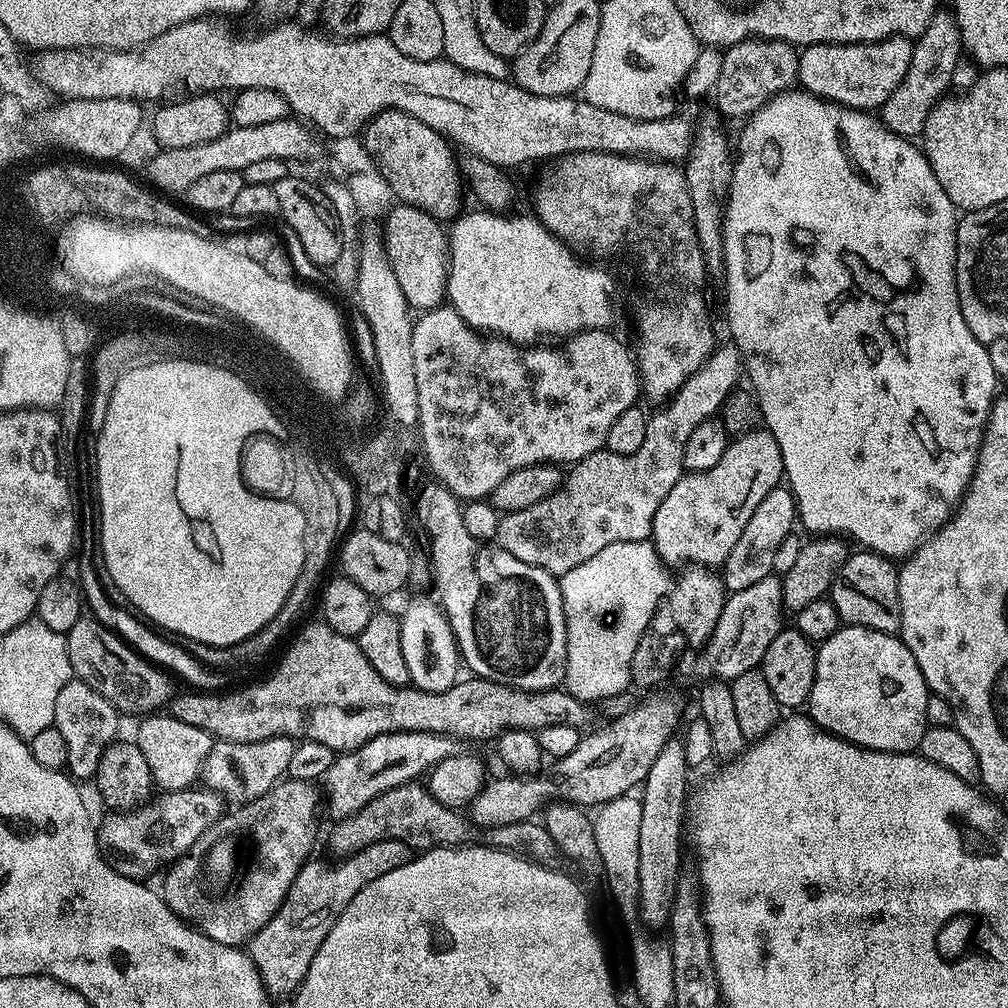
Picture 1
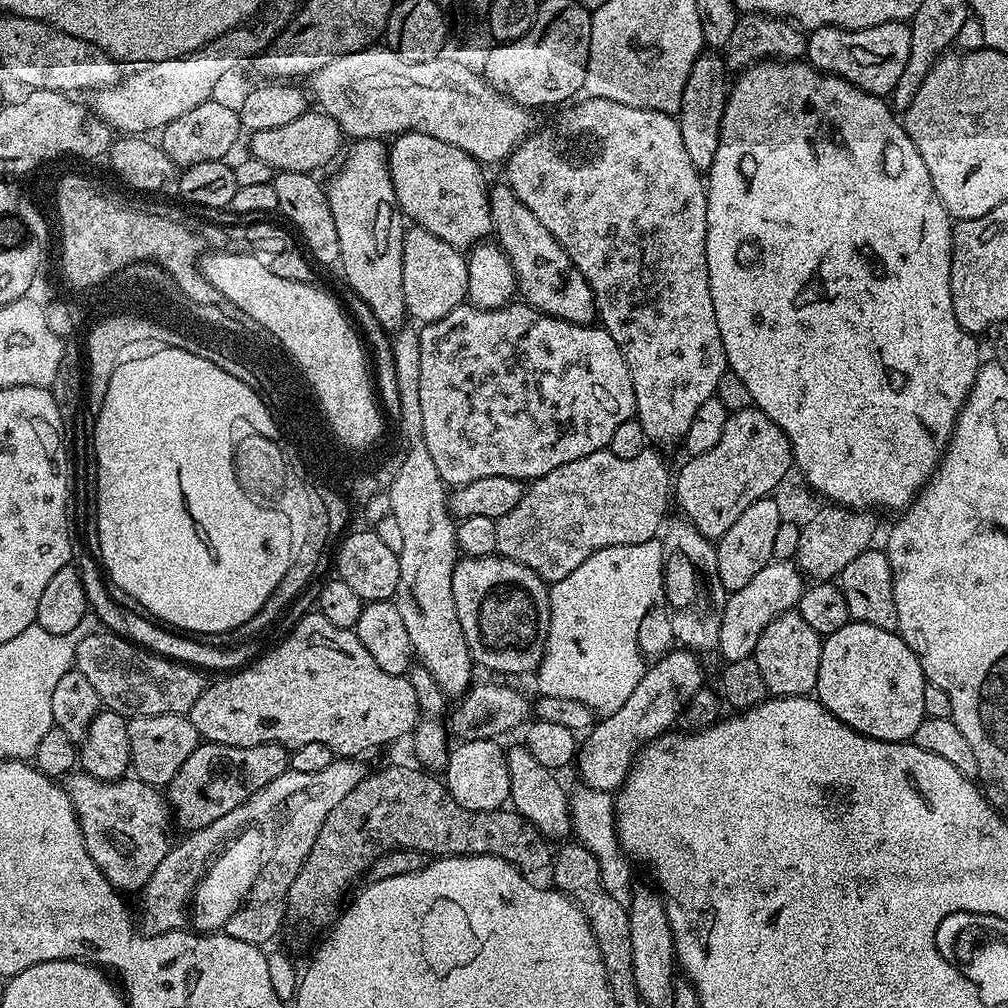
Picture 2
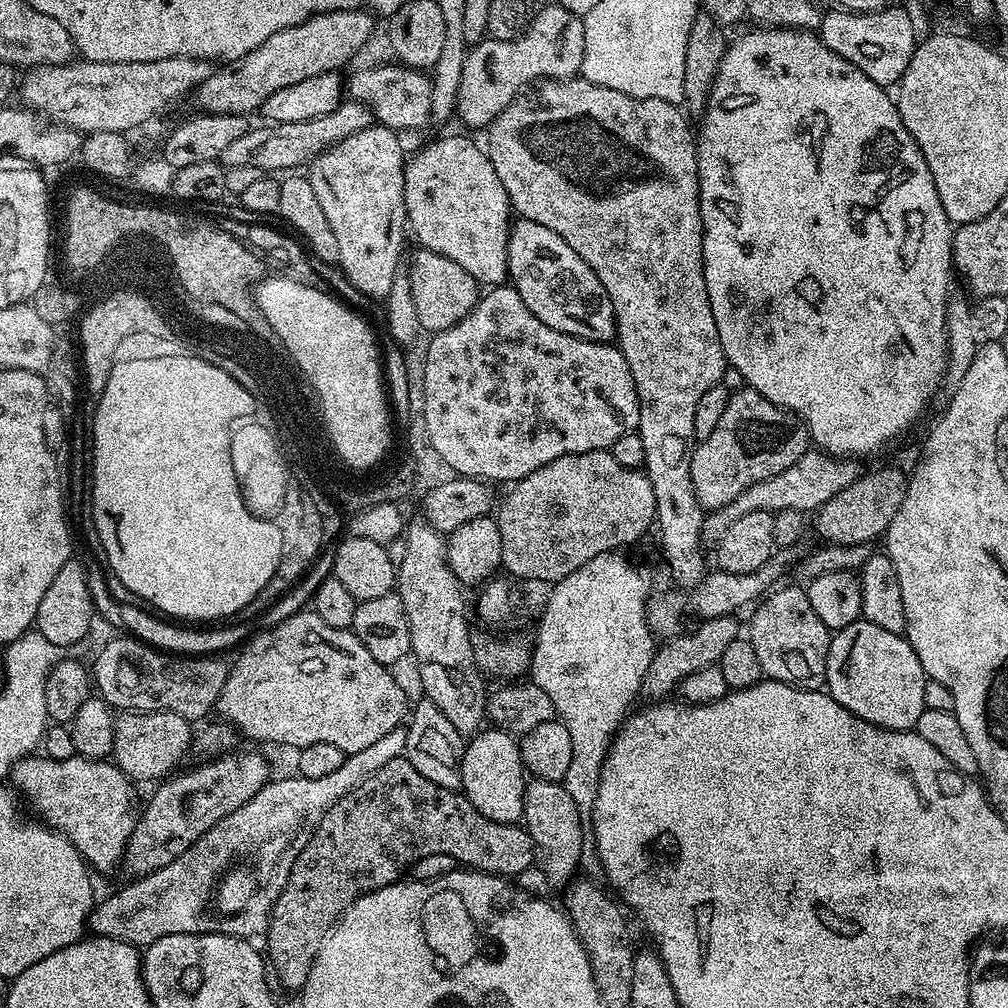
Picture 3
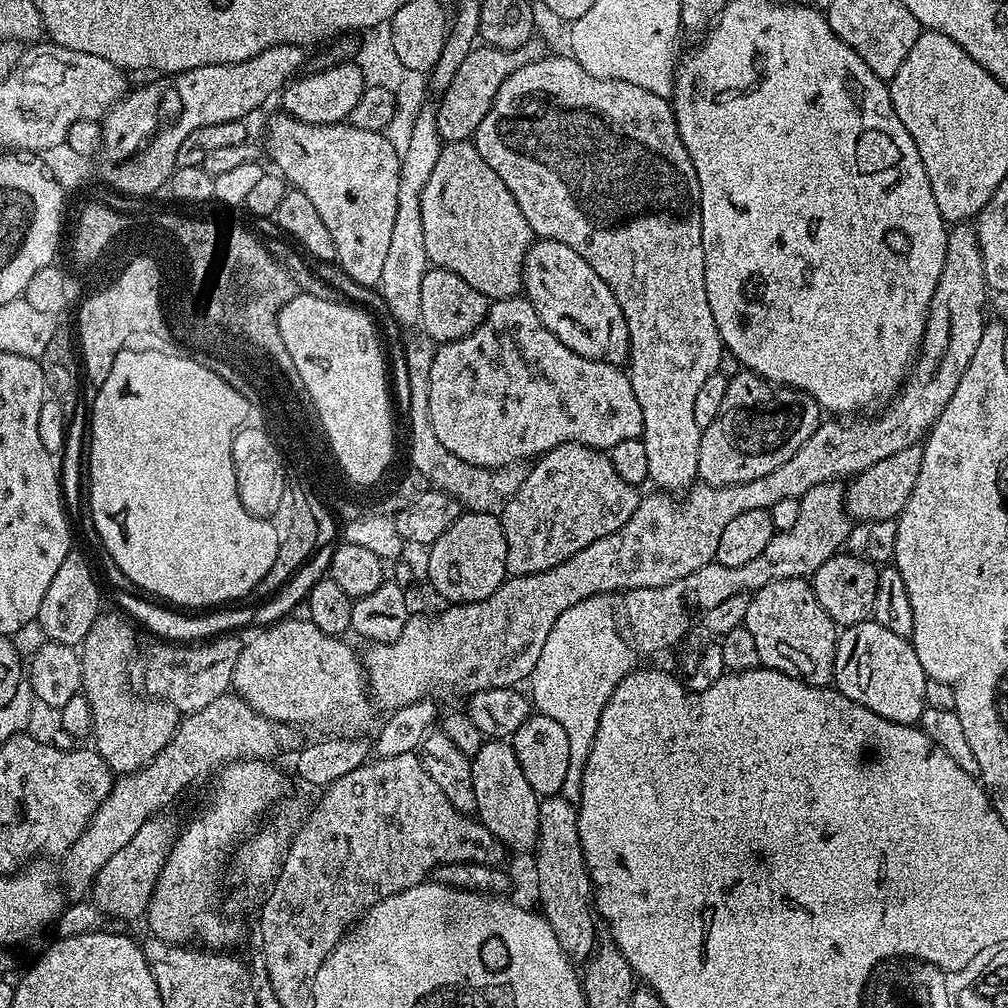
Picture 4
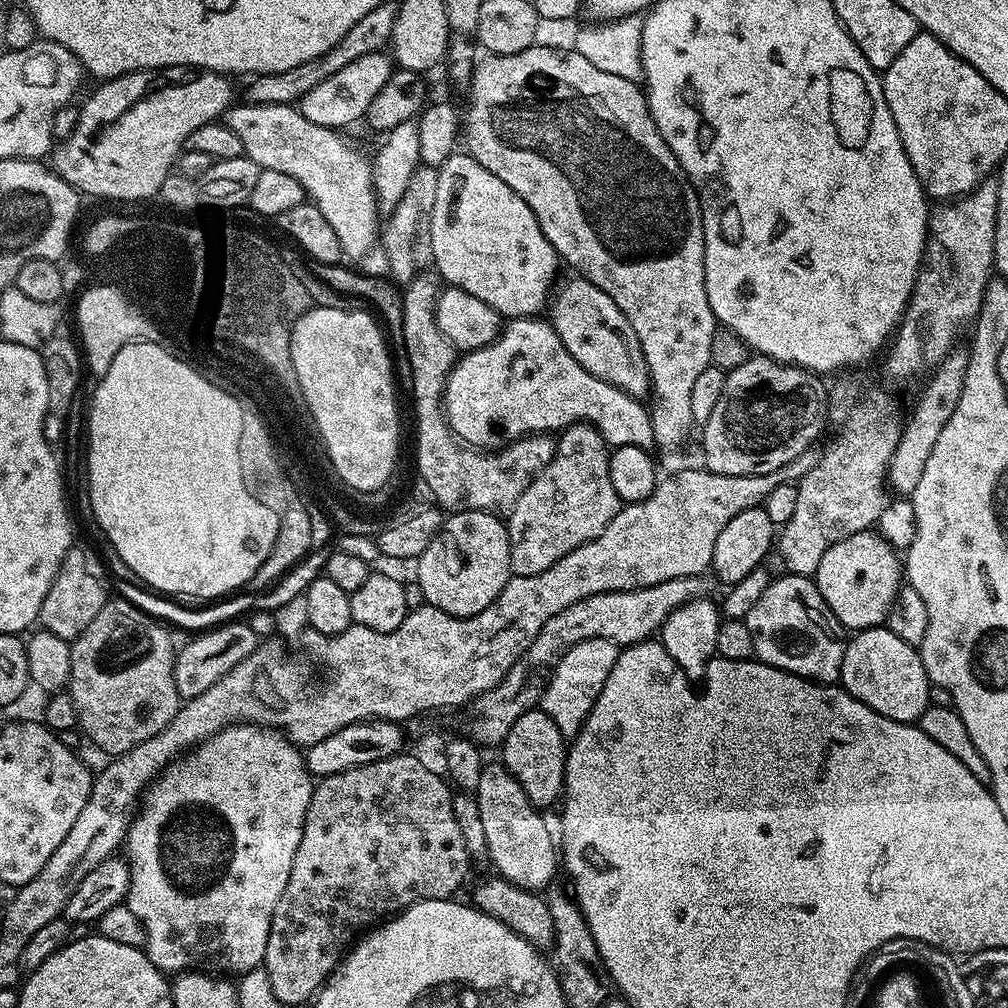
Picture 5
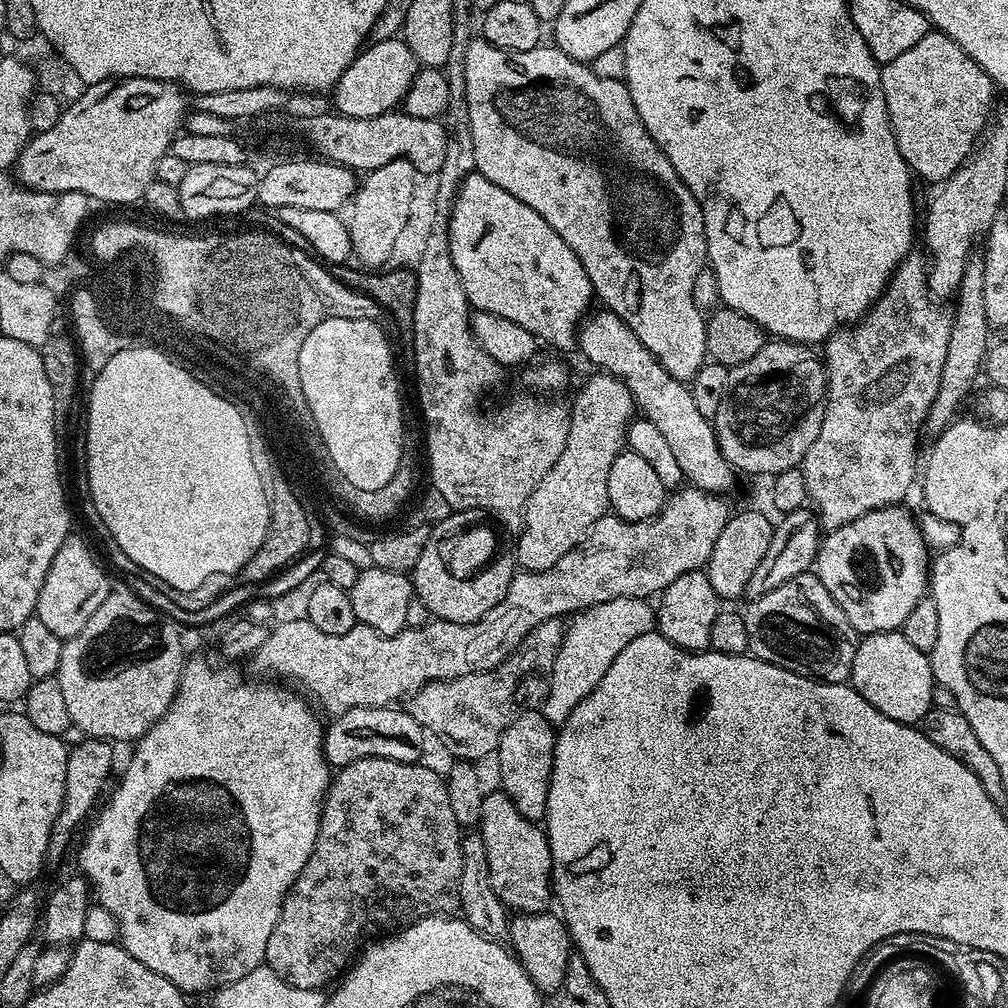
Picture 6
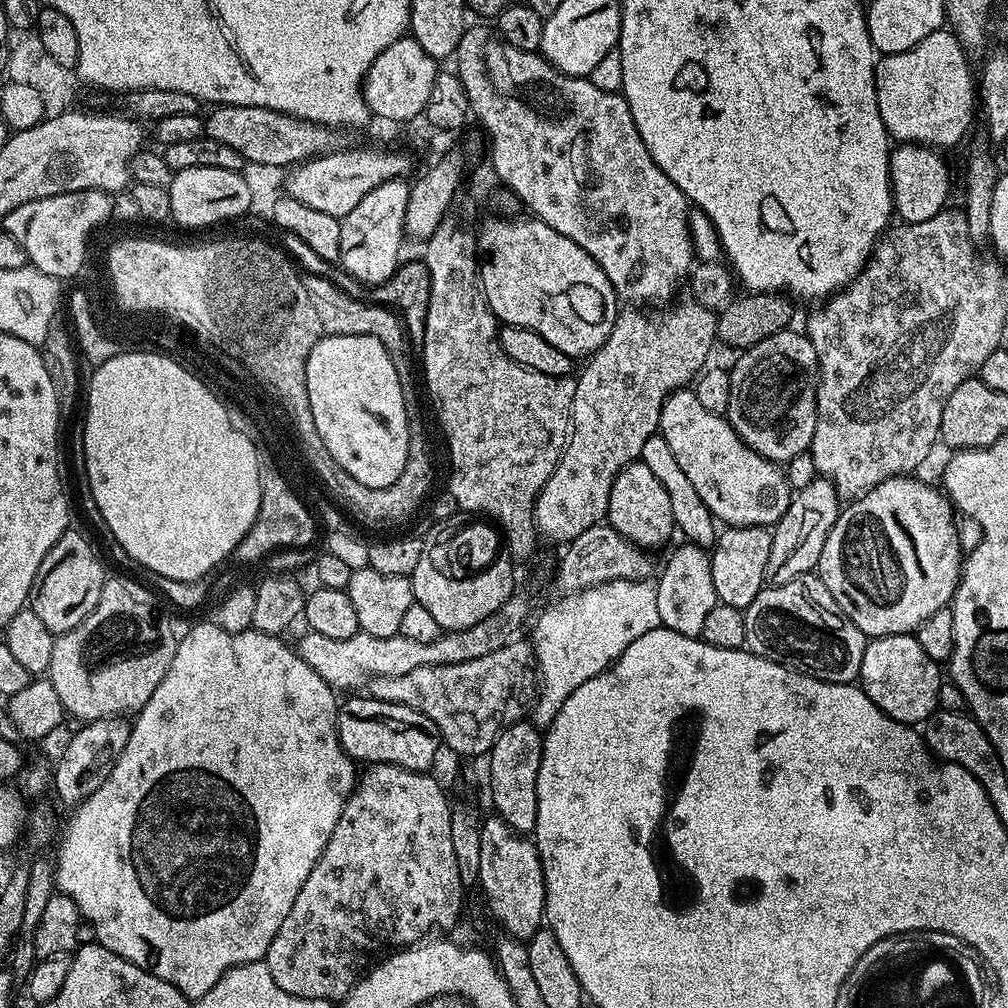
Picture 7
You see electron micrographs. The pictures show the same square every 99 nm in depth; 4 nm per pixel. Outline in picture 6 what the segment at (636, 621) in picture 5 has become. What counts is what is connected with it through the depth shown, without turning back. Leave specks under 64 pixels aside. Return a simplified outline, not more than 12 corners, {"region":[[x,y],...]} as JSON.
{"region":[[560,618],[498,666],[435,680],[406,701],[457,761],[491,757],[520,683],[551,669]]}

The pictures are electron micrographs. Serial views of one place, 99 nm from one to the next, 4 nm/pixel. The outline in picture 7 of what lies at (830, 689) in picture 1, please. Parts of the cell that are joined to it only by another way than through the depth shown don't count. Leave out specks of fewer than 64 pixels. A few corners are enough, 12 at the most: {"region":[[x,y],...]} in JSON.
{"region":[[915,635],[869,639],[859,687],[887,716],[923,725],[942,668]]}

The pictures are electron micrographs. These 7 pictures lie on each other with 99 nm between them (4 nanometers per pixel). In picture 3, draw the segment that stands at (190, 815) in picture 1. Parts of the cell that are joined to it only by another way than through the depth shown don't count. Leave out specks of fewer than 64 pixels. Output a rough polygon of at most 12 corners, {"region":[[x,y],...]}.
{"region":[[45,754],[10,784],[97,873],[125,863],[138,819],[115,763]]}

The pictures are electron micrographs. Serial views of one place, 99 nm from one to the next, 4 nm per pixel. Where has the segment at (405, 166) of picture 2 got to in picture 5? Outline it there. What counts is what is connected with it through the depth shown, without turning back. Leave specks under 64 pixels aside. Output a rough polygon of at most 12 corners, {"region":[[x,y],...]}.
{"region":[[467,151],[426,220],[445,285],[539,317],[562,268],[538,218]]}

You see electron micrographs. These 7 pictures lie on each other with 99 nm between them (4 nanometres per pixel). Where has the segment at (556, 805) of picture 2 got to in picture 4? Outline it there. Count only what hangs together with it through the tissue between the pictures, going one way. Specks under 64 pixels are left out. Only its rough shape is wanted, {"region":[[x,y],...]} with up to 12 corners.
{"region":[[541,799],[539,911],[558,946],[587,961],[598,943],[578,808]]}

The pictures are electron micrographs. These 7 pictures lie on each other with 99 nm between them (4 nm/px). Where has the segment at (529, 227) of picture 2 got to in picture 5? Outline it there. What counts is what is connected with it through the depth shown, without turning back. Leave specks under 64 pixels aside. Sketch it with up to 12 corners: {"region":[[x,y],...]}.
{"region":[[566,281],[550,323],[574,362],[631,396],[652,375],[606,290]]}

